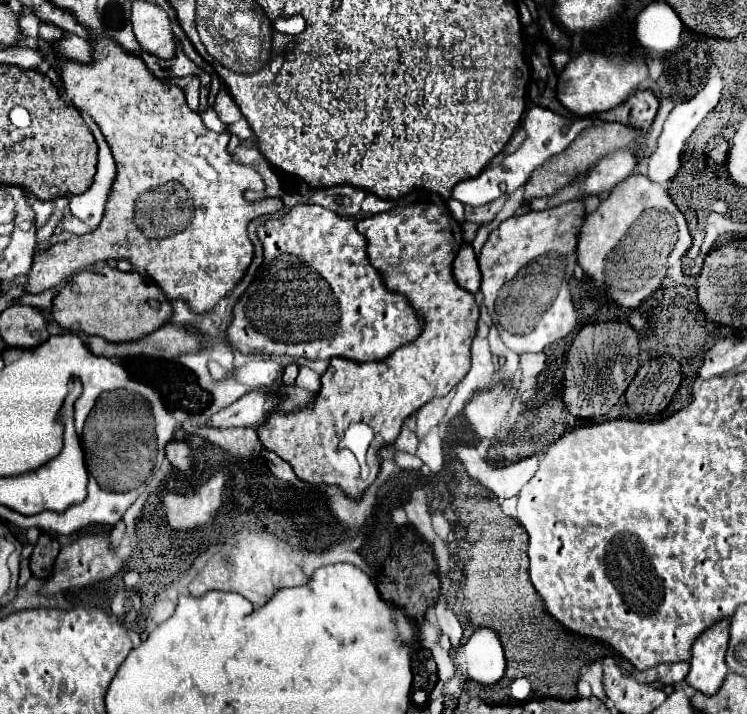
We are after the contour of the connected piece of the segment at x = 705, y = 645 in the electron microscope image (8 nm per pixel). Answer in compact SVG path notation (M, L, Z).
M720 619L700 633L692 645L688 685L712 695L720 689L726 677L726 649L730 637L730 619Z

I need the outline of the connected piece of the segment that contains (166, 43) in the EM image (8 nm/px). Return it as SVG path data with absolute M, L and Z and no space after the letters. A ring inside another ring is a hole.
M148 1L132 3L132 27L138 43L160 59L172 59L176 55L176 41L170 19L164 9Z

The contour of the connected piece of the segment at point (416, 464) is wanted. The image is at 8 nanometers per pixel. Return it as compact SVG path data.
M398 453L396 455L396 465L398 467L402 467L402 469L408 469L408 471L412 471L412 469L422 469L422 459L418 459L416 455L410 455L410 453Z

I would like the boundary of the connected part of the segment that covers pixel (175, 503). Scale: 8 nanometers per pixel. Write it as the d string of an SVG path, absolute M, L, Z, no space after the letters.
M216 473L192 495L180 495L174 491L162 493L164 515L170 527L178 531L178 529L192 529L206 521L212 521L212 517L216 515L218 507L224 501L224 483L226 477L222 473Z

